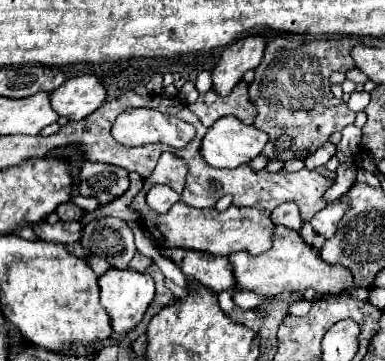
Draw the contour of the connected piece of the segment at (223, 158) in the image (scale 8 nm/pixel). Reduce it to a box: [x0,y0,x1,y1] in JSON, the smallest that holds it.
[201,116,269,168]

